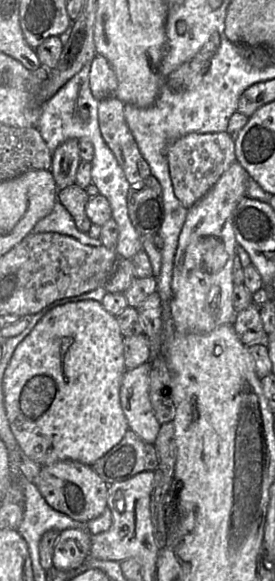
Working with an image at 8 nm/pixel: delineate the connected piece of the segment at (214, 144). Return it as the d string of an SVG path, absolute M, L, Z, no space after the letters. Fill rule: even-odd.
M225 132L189 133L167 148L167 160L175 196L189 210L215 185L222 174L236 161L235 141Z

